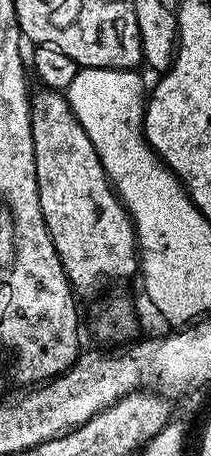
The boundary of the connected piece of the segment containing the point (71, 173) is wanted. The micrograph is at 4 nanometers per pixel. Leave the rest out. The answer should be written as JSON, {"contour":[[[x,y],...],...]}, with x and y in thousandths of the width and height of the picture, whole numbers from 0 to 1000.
{"contour":[[[213,193],[185,195],[185,200],[185,206],[175,200],[142,217],[142,261],[152,263],[152,316],[171,333],[171,404],[190,412],[190,465],[209,465],[209,491],[227,491],[227,509],[265,535],[265,561],[284,561],[284,579],[303,579],[303,596],[322,605],[332,625],[351,629],[355,647],[464,645],[517,618],[559,618],[573,610],[626,607],[630,601],[640,607],[659,599],[664,559],[654,520],[635,513],[635,489],[616,485],[616,469],[578,450],[578,441],[559,436],[559,428],[540,423],[540,410],[521,406],[521,390],[474,360],[474,342],[455,333],[436,307],[417,307],[417,289],[398,289],[379,263],[360,263],[360,254],[332,241],[332,221],[313,217],[308,204]]]}

